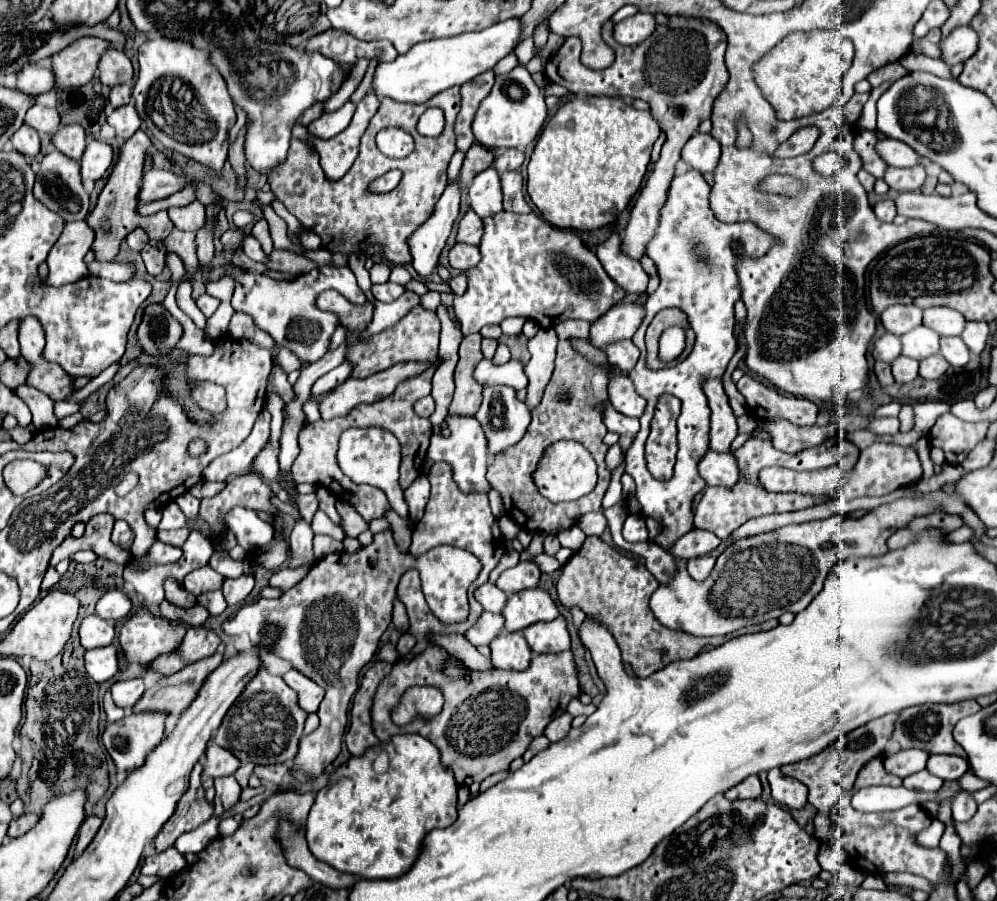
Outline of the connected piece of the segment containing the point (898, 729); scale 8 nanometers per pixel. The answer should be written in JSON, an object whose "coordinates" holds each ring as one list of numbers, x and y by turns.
{"coordinates":[[975,700,957,702,957,704,923,704,923,706,905,708,905,710,901,710,897,714,895,730,891,734,891,740,895,740,901,748,919,748,919,750,925,750,929,754,957,754,957,756,967,760,967,754,953,740,951,732,953,732,955,724,961,718,971,716,971,714,975,714,979,710,981,710,981,706]]}

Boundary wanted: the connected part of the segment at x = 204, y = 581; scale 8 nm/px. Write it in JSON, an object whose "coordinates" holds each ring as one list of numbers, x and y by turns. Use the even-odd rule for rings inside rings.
{"coordinates":[[201,566,197,570,193,570,191,574,185,576,183,586,187,592,199,596,203,592,211,592,211,590,219,590,223,586,225,576,215,572,211,566]]}

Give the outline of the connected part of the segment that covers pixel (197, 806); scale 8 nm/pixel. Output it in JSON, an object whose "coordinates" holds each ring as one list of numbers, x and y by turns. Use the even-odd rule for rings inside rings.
{"coordinates":[[197,764,191,772,191,784,189,790,183,794,183,800,179,800,177,814,171,816,171,820,163,826,163,830,155,838,155,850,163,852,173,846,173,842,183,834,191,832,203,822,207,822,213,816,213,806,205,798,205,790,201,786,201,764]]}

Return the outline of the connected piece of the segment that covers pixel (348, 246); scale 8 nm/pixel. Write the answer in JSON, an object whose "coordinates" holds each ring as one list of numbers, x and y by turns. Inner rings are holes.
{"coordinates":[[459,86,447,88,439,94,435,94,425,104,407,104,407,102,395,102,393,98,381,98,381,106,377,114,371,118,359,146,359,156,351,170,339,180,339,182,327,182,319,158,315,152,309,150,305,142,291,140,291,148,287,152,285,162,281,162,275,170,267,174,267,182,271,186,271,192,285,204,285,208,303,224,303,228,313,230,327,242,329,252,343,252,353,254,359,252,359,248,367,248,369,244,381,244,385,248,383,258,389,260,395,266,409,264,411,254,407,250,407,238,423,224,431,210,435,208,435,202,443,194,447,186,447,164,455,152,455,134,453,124,459,112],[437,106,445,112,445,128,437,138,427,138,417,132,417,120,419,116,431,108],[397,126,409,132,415,138,415,150,403,160,387,158,385,154,379,154,375,146,375,136,381,128],[385,170,401,170,403,178,399,186,393,192,387,194,367,194,367,186,373,178,379,178,385,174]]}

